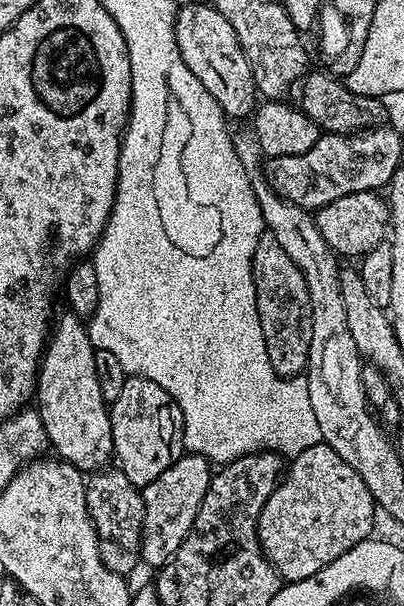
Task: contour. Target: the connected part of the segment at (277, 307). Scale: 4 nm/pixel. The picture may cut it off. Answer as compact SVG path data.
M265 231L258 239L258 247L252 256L254 291L258 303L258 319L262 323L262 335L266 339L266 351L274 371L285 379L303 374L308 368L310 335L312 334L312 312L310 291L302 271L294 267L294 259L282 251L278 239Z

